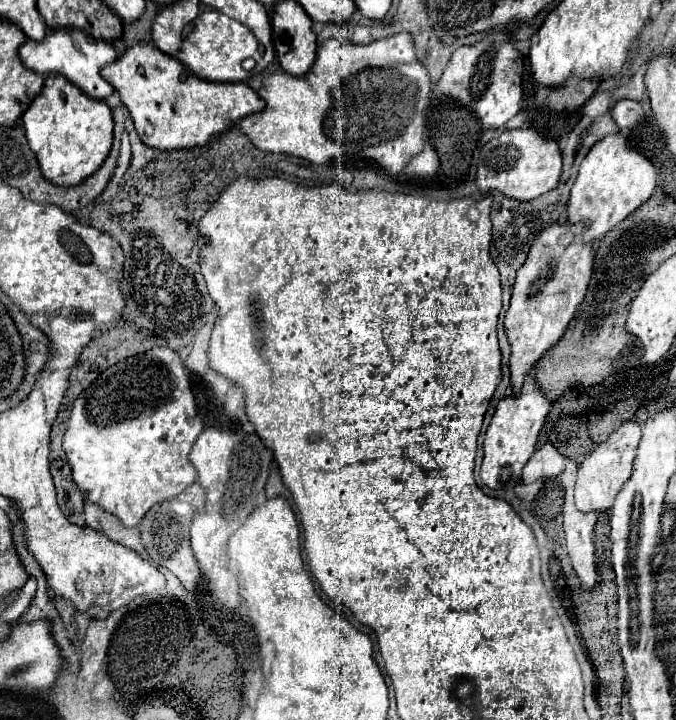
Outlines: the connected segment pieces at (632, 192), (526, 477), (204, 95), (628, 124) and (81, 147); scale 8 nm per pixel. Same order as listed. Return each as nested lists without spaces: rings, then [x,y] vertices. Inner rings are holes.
[[[622,131],[606,135],[594,143],[580,165],[580,173],[568,201],[568,221],[588,221],[588,229],[584,231],[586,243],[598,243],[604,233],[608,233],[614,225],[624,221],[632,211],[648,201],[656,183],[658,167],[640,151],[632,149],[630,139]]]
[[[546,443],[546,445],[542,445],[542,447],[538,447],[538,449],[536,449],[536,453],[534,453],[529,459],[528,465],[524,466],[522,471],[522,481],[523,483],[534,483],[534,481],[536,481],[536,479],[540,479],[540,477],[543,477],[543,479],[556,479],[556,477],[565,470],[566,465],[572,461],[575,462],[579,468],[580,464],[569,457],[560,455],[560,453],[558,453],[558,449],[556,449],[554,445]]]
[[[134,43],[116,61],[102,67],[102,77],[120,93],[132,115],[140,139],[156,149],[184,149],[206,145],[214,133],[264,107],[246,83],[214,83],[196,77],[184,63],[162,53],[152,43]]]
[[[632,99],[616,101],[614,107],[610,109],[610,115],[612,115],[612,119],[616,121],[616,125],[622,131],[624,129],[632,129],[640,119],[644,119],[644,113],[640,109],[640,103],[638,101],[632,101]]]
[[[58,73],[46,77],[42,93],[32,99],[20,119],[44,177],[56,185],[78,185],[84,181],[84,177],[98,169],[98,163],[106,159],[106,153],[112,147],[114,123],[106,101],[80,93],[74,83],[62,75],[58,77]]]

